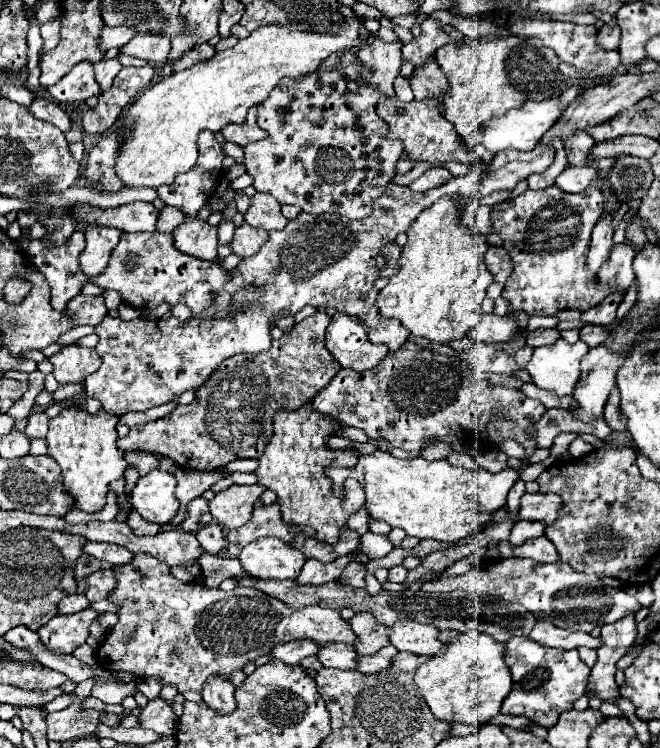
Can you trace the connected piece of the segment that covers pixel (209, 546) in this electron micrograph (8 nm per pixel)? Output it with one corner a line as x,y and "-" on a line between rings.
207,524
205,528
201,528
197,532
197,540
199,544
209,552
209,554
217,554
225,548
225,532
223,532
223,526
221,524

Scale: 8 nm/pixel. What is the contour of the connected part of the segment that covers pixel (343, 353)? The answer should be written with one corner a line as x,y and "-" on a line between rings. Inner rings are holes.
335,312
327,326
325,346
342,368
369,370
375,368
389,352
385,344
371,344
367,328
353,316

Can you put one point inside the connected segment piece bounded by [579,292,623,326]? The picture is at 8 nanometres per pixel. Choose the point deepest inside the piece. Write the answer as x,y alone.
604,314

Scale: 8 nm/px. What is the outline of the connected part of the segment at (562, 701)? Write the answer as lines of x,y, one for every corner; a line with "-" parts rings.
511,638
505,642
505,662
513,676
513,690
509,692
507,700
503,700
501,712
527,716
529,720
539,722
541,726
549,728
557,722
559,712
571,710
573,702
585,694
589,668
581,662
577,650
561,650
561,648
547,648
543,644
535,644
529,638

